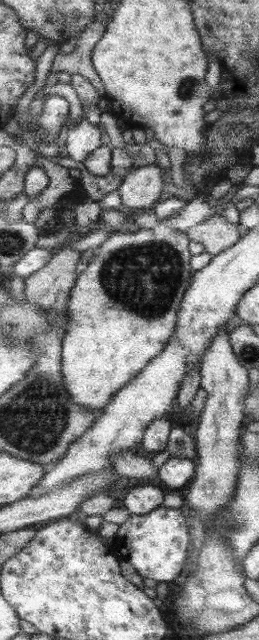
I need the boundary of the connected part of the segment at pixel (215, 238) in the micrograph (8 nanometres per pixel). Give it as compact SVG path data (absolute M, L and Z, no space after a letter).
M223 210L187 232L191 240L205 244L206 252L212 256L222 254L242 239L239 223L229 221L229 217L223 213Z

